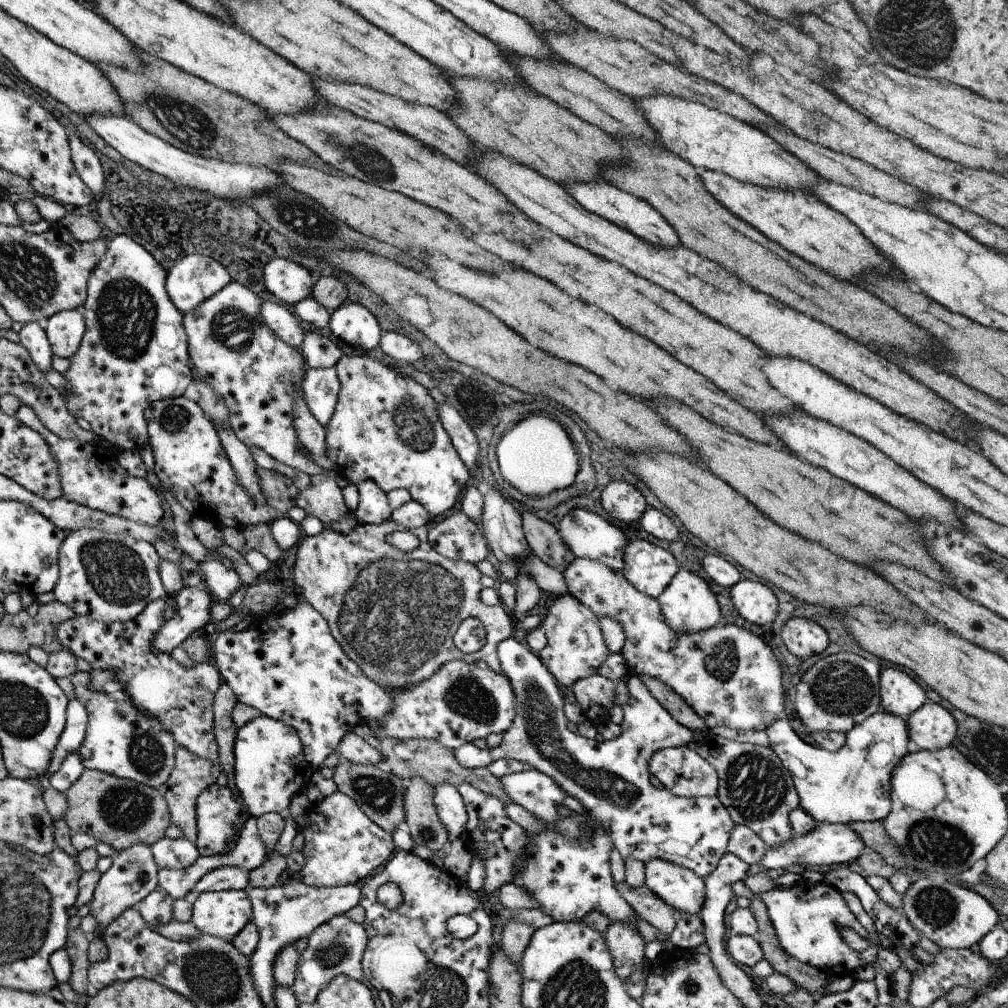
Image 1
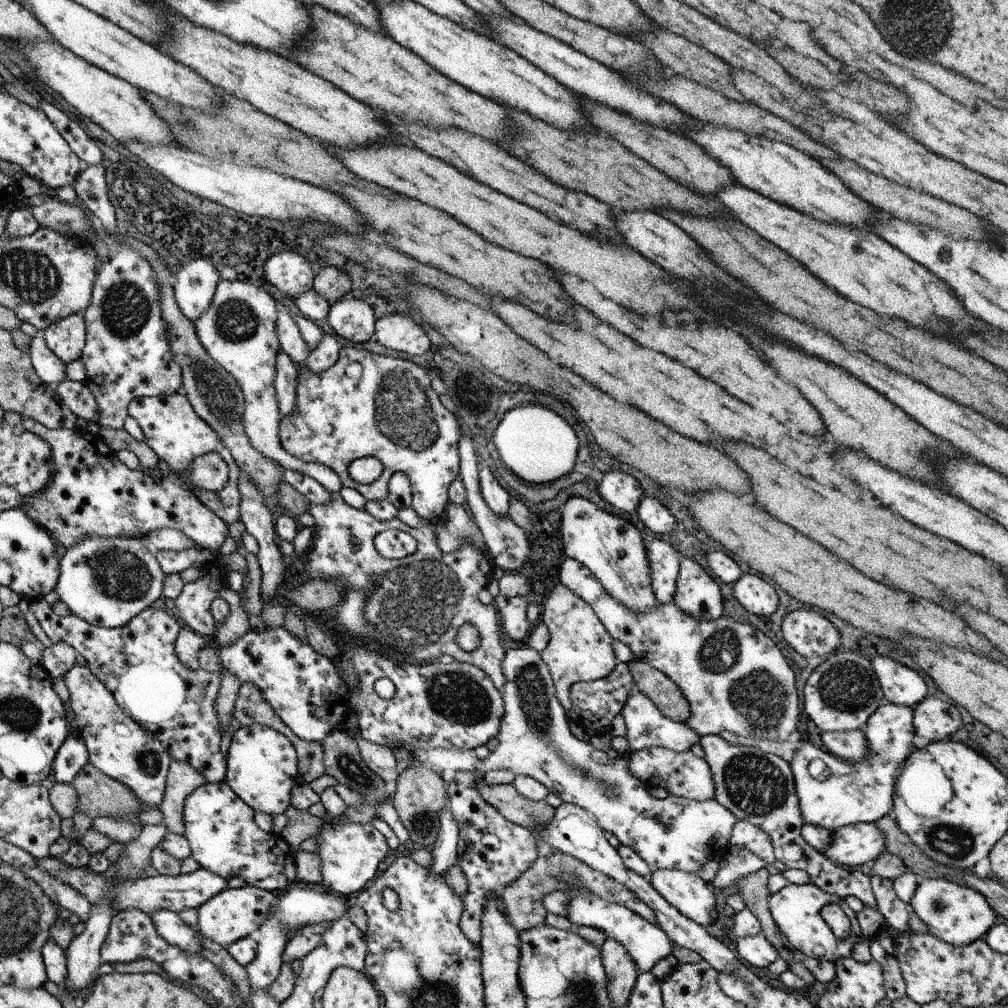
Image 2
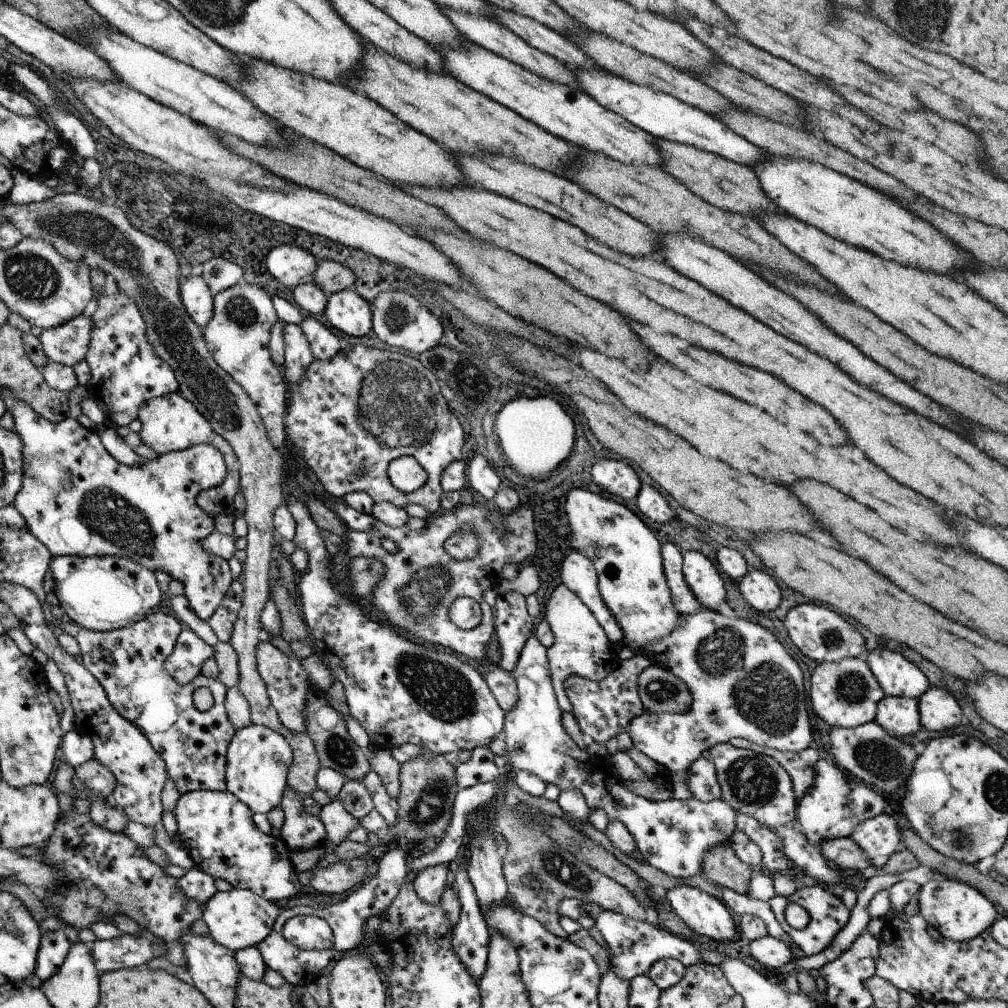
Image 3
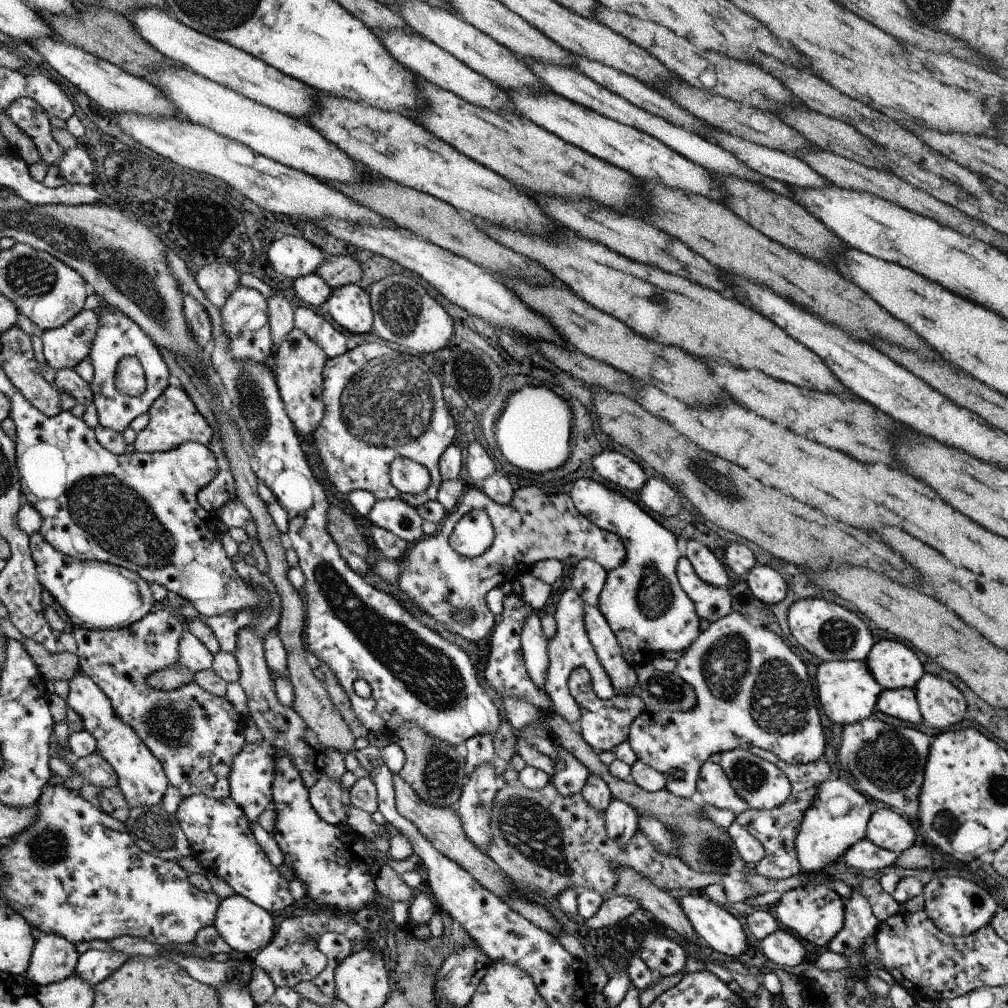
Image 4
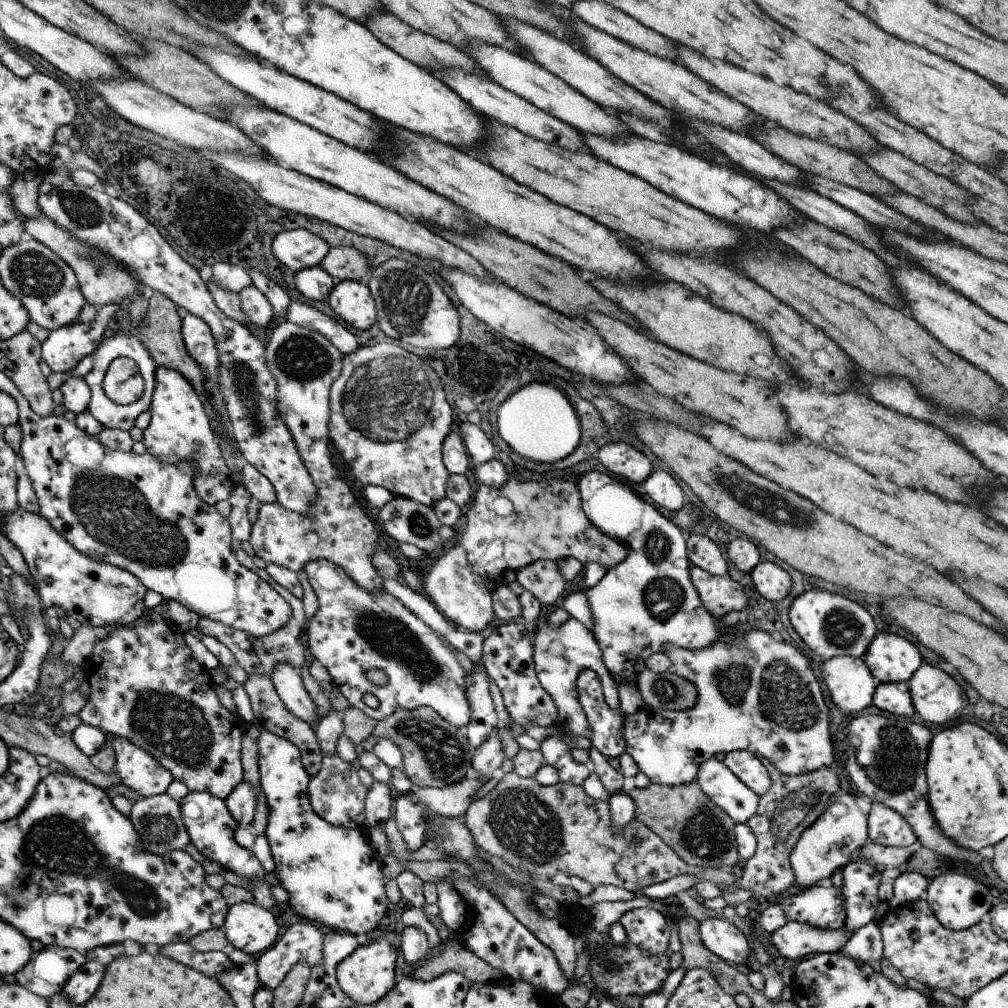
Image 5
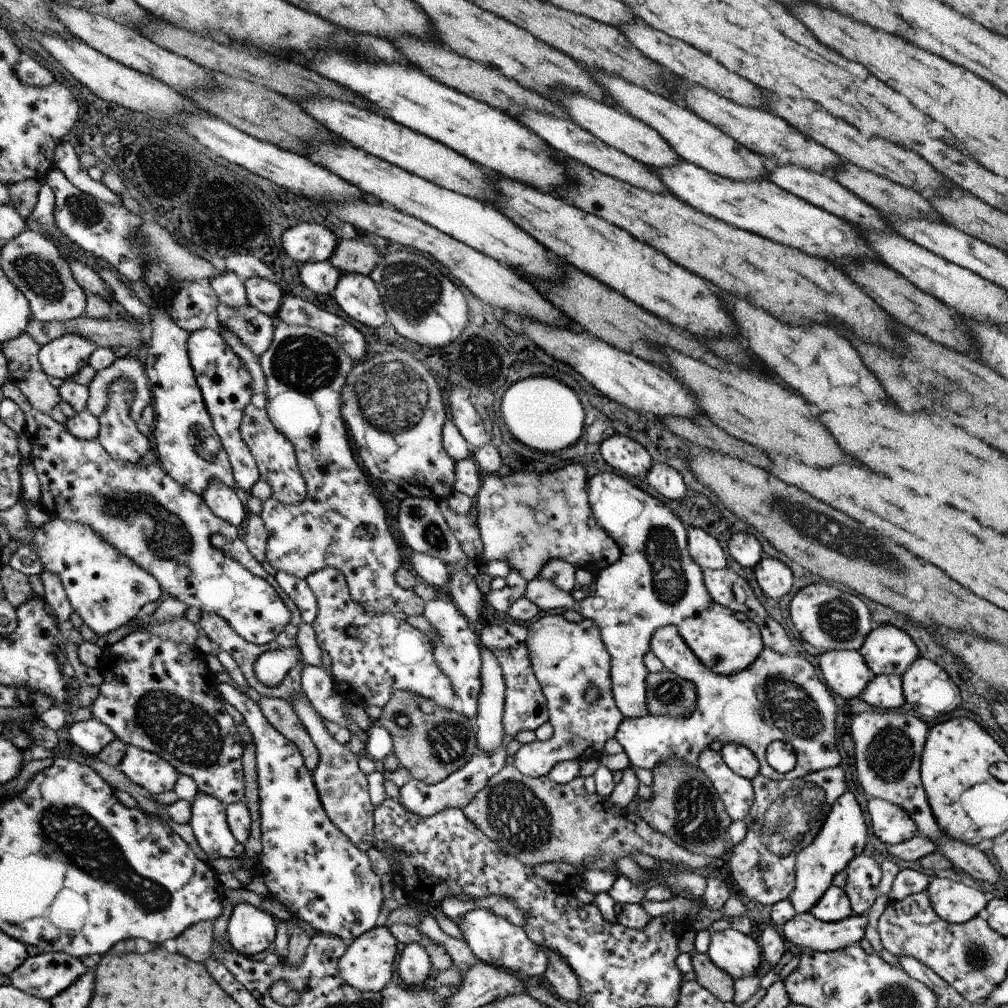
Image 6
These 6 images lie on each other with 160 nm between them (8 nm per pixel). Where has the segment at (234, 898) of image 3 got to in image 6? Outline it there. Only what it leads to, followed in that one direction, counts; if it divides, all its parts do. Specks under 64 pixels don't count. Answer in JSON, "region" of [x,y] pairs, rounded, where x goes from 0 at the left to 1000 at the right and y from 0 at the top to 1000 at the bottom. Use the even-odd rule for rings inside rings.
{"region":[[[234,896],[223,927],[233,943],[248,949],[268,940],[274,927],[274,913],[252,898]]]}

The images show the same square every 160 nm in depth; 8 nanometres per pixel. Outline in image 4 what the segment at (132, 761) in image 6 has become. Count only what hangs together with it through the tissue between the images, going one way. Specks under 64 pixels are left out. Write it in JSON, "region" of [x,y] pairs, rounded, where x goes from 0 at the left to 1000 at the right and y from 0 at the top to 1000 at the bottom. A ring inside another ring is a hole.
{"region":[[[83,669],[72,671],[68,676],[66,699],[79,709],[82,722],[96,734],[96,745],[104,751],[116,766],[115,783],[123,789],[131,801],[159,799],[169,780],[163,759],[149,746],[140,733],[125,717],[122,717],[112,705],[111,695],[101,687],[100,682]]]}

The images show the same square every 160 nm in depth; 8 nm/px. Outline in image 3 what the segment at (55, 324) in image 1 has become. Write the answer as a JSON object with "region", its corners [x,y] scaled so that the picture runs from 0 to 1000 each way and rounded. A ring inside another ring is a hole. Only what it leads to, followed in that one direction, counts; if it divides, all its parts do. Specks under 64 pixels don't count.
{"region":[[[81,312],[59,324],[46,326],[39,337],[50,358],[72,364],[84,357],[92,324],[92,317]]]}

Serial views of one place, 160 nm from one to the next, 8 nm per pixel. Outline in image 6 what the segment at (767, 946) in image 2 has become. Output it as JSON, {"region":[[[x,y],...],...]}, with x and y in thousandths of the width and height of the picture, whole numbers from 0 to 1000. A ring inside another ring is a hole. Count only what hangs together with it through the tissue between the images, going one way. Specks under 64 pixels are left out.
{"region":[[[805,905],[790,906],[787,912],[774,920],[779,932],[794,939],[809,943],[828,943],[857,931],[861,917],[859,908],[843,908],[837,913],[820,916],[810,911]]]}

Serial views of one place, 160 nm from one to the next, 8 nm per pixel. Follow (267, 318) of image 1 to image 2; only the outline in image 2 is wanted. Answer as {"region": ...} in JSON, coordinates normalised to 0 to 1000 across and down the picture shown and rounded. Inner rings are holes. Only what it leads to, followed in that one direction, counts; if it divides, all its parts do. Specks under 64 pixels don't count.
{"region":[[[277,306],[275,316],[275,334],[279,340],[279,347],[282,348],[295,362],[304,361],[307,355],[307,343],[294,319],[283,311],[281,306]]]}

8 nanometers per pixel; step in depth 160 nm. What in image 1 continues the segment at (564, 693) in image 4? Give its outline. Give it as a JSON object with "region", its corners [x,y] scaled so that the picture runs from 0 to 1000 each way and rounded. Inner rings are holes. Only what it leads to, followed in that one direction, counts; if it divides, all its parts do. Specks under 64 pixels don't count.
{"region":[[[569,591],[553,592],[544,603],[544,609],[537,620],[543,639],[534,651],[555,682],[563,688],[573,675],[592,669],[601,651],[606,649],[599,639],[593,613]]]}

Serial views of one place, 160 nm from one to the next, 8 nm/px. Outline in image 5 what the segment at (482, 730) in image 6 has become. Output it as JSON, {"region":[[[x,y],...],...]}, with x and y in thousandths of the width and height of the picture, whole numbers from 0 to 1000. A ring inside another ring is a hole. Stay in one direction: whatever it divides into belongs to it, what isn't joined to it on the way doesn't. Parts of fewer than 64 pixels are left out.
{"region":[[[490,721],[483,734],[475,741],[469,743],[468,747],[468,765],[471,765],[475,771],[487,772],[490,764],[496,763],[502,751],[495,729],[495,723]]]}

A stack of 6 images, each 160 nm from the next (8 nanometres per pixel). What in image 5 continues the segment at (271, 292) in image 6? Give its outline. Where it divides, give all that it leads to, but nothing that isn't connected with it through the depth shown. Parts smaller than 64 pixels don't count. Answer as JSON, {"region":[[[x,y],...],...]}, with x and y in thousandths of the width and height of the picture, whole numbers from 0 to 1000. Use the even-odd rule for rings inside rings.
{"region":[[[251,282],[236,291],[240,308],[244,311],[247,319],[247,323],[244,325],[252,322],[255,326],[264,327],[268,323],[268,317],[272,312],[266,295]]]}

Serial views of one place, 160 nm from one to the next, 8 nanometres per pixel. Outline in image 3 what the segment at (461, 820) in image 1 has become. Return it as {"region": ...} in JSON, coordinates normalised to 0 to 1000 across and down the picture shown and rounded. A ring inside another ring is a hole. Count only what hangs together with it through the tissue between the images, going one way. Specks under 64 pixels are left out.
{"region":[[[437,857],[423,861],[416,865],[410,873],[411,883],[423,897],[436,898],[438,889],[442,881],[442,871],[444,871],[443,857]]]}

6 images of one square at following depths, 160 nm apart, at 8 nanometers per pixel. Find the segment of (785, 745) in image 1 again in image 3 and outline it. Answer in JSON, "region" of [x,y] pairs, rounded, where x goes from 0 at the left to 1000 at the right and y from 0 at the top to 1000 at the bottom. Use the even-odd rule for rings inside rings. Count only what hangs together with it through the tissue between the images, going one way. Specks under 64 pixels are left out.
{"region":[[[877,690],[870,700],[868,715],[884,729],[893,731],[911,726],[916,720],[913,714],[911,693]],[[813,753],[809,758],[808,768],[808,778],[792,795],[789,804],[793,824],[808,840],[813,841],[820,833],[843,830],[851,817],[878,806],[879,789],[835,765],[829,758]]]}

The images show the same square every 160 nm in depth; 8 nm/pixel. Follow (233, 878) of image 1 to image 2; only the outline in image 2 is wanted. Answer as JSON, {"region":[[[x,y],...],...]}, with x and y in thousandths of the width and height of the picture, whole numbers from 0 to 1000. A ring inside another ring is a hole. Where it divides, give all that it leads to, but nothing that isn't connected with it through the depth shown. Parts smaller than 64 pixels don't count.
{"region":[[[44,850],[35,854],[39,861],[50,869],[56,870],[56,873],[75,882],[90,898],[108,896],[112,898],[115,905],[137,902],[151,908],[156,904],[173,904],[178,906],[183,902],[195,902],[203,895],[206,895],[207,891],[224,882],[226,873],[200,860],[188,867],[145,869],[125,873],[103,870],[99,866],[88,862],[87,859],[72,860],[57,850]]]}

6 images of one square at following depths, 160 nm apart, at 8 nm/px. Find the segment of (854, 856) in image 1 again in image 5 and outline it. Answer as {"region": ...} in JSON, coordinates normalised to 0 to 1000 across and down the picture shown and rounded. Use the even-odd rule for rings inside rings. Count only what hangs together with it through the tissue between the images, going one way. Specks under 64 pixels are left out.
{"region":[[[871,795],[864,796],[860,818],[863,833],[872,838],[902,840],[910,834],[910,829],[899,813]]]}

